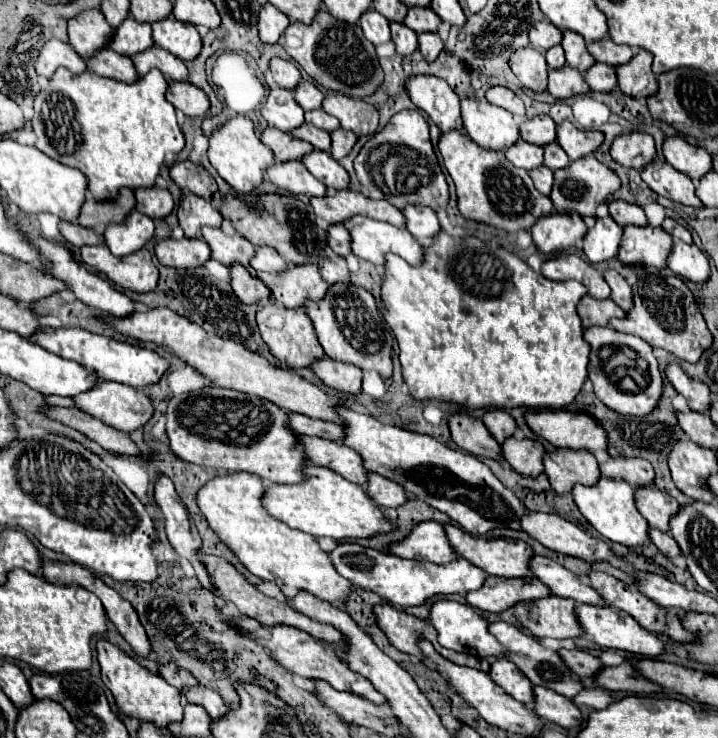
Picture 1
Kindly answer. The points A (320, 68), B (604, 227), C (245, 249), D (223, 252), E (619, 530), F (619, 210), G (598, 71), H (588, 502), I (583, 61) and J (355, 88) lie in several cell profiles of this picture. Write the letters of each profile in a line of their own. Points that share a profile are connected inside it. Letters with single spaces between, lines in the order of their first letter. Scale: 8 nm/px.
A J
B
C D
E H
F
G
I

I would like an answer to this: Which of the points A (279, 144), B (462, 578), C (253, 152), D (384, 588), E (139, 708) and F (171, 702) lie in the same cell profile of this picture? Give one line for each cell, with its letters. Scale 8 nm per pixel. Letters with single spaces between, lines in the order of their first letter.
A
B D
C
E F

